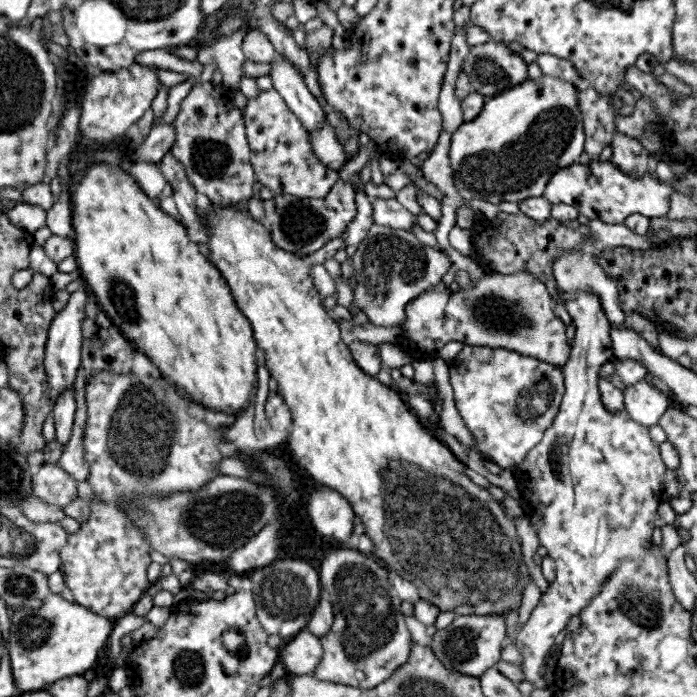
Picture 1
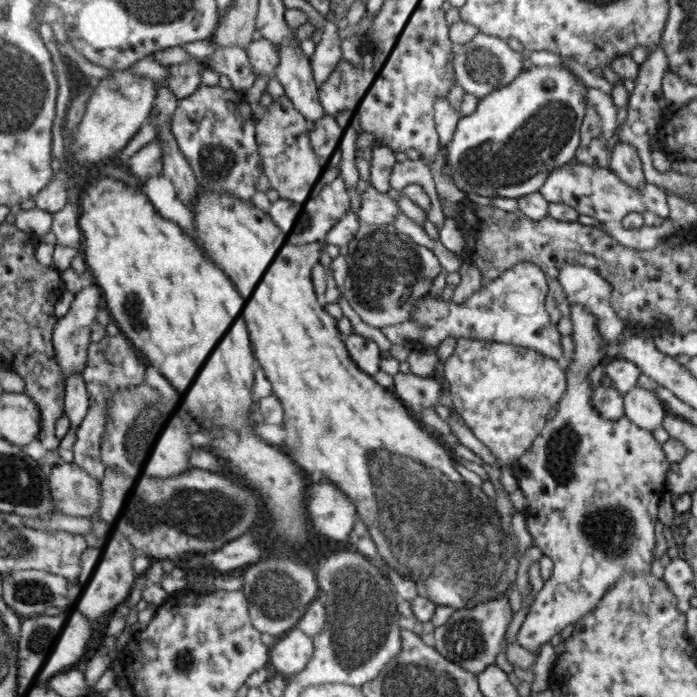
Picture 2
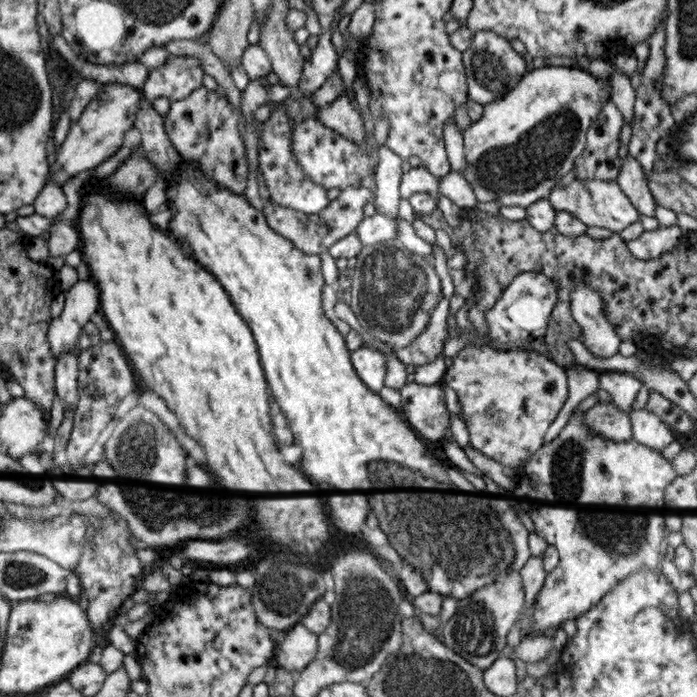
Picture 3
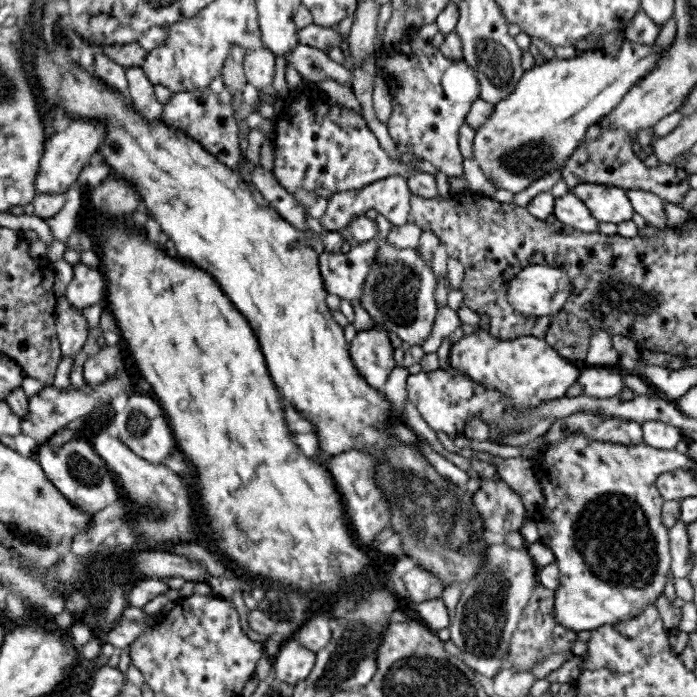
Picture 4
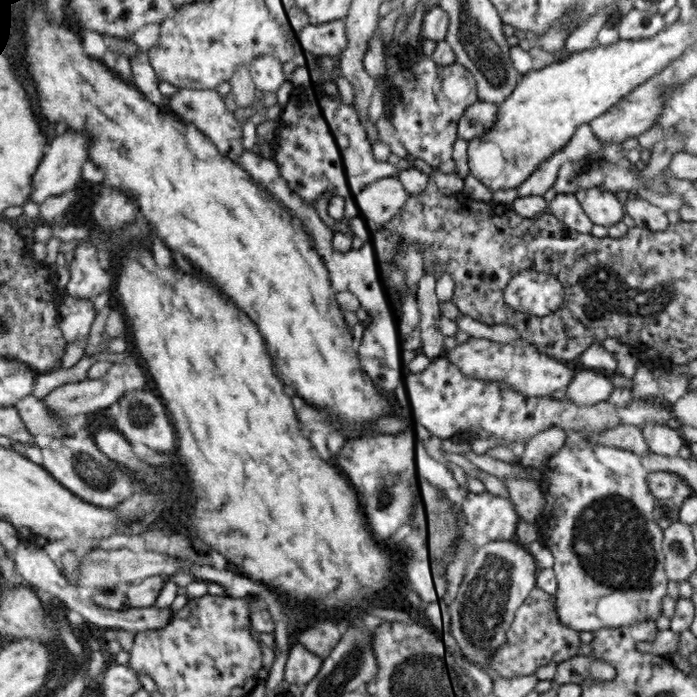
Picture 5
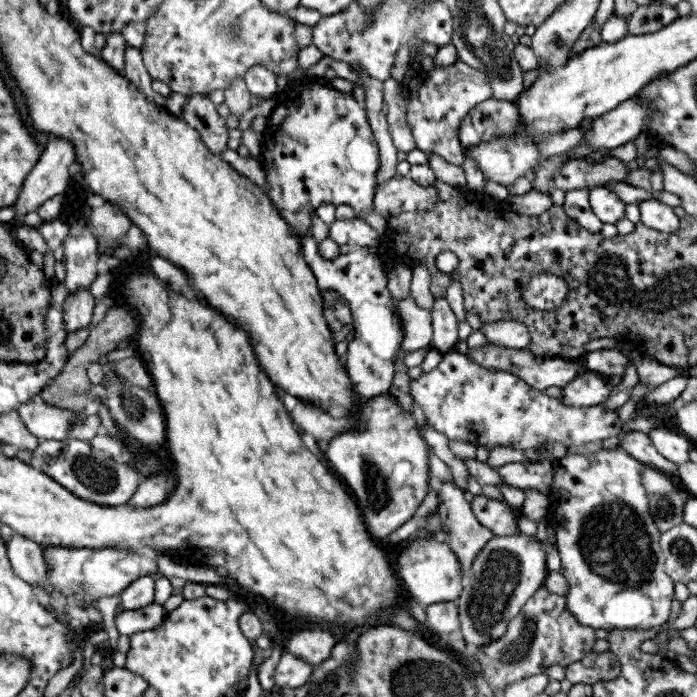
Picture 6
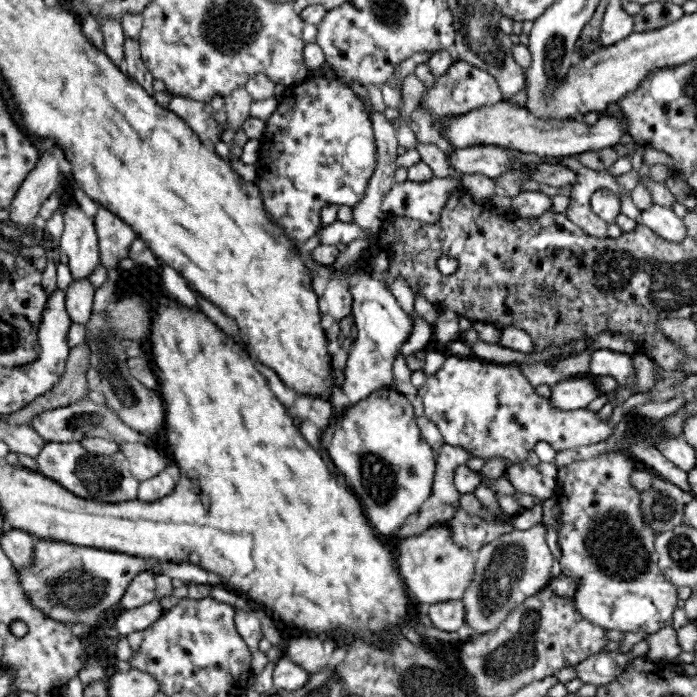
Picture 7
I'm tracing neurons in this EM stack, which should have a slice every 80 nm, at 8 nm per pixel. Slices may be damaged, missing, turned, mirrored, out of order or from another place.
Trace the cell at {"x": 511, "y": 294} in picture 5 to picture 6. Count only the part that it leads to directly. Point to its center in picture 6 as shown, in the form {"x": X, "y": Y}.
{"x": 545, "y": 292}

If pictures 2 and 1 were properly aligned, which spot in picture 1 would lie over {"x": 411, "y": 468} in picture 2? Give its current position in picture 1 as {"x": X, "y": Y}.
{"x": 414, "y": 470}

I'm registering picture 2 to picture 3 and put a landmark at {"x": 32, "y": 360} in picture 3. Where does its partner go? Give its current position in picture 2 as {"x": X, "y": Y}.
{"x": 39, "y": 357}

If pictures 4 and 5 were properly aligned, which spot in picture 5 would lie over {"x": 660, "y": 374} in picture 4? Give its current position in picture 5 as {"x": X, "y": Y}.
{"x": 657, "y": 375}

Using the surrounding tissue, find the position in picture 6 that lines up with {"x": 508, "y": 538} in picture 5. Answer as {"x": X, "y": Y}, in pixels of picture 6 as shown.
{"x": 513, "y": 537}

